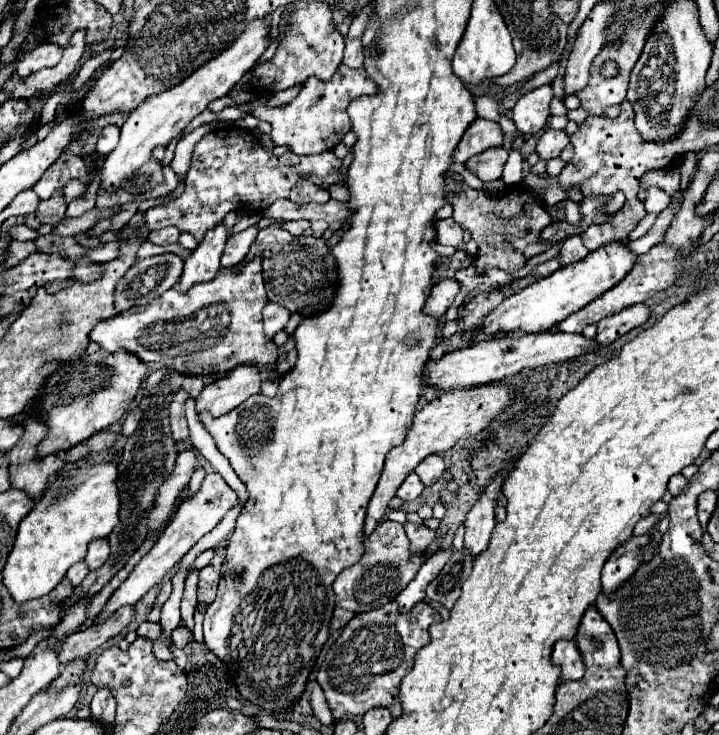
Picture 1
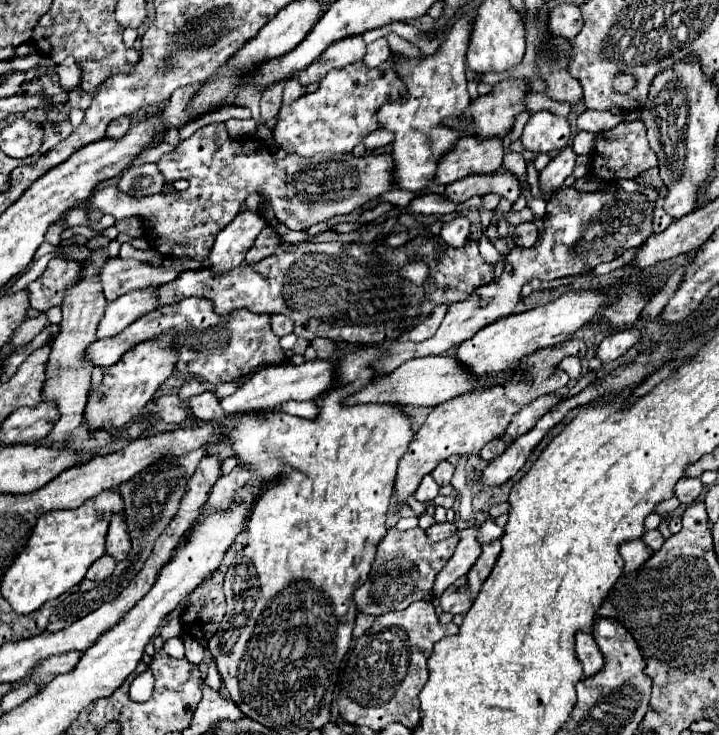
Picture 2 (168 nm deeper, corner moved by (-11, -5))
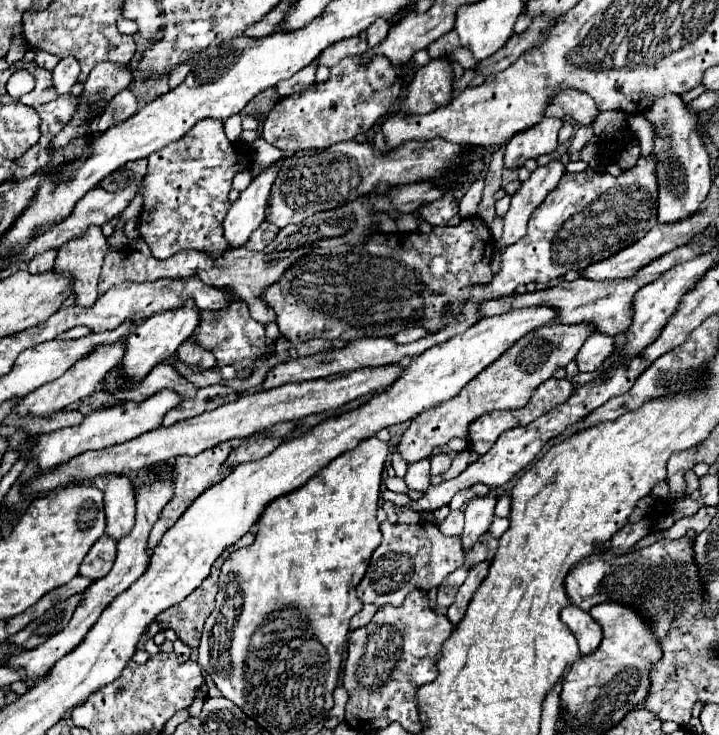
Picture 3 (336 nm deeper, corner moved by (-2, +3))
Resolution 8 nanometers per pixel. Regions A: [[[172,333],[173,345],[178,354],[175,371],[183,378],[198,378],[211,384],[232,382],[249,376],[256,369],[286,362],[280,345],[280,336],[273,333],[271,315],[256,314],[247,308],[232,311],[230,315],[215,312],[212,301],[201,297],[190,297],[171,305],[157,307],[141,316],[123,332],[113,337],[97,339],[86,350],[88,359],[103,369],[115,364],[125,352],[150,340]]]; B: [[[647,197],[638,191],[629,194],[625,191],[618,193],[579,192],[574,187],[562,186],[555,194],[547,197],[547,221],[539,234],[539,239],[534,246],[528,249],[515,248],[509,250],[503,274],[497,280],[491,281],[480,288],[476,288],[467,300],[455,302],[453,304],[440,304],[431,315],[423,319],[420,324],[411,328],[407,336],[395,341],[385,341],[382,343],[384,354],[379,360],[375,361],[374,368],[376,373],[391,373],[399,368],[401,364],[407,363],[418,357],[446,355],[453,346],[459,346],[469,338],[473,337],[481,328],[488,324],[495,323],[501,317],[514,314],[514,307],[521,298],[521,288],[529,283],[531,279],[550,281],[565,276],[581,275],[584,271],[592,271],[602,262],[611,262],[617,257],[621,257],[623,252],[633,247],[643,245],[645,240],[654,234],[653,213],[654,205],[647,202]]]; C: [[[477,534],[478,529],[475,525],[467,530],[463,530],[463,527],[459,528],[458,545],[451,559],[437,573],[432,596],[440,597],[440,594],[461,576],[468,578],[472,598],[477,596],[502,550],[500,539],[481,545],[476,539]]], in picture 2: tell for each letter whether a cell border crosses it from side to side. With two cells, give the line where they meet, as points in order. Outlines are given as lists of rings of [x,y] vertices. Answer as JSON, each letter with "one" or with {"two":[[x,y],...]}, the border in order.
{"A":"one","B":{"two":[[449,305],[432,335],[422,341],[415,342],[406,337]]},"C":{"two":[[482,545],[479,555],[466,575]]}}

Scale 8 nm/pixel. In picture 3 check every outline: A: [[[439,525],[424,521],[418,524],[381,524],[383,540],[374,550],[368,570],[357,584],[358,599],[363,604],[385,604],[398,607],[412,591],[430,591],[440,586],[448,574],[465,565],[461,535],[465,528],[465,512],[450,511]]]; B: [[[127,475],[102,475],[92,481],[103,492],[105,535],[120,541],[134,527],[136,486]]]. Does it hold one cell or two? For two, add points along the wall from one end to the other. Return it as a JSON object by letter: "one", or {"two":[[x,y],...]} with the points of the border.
{"A":{"two":[[438,525],[437,527],[446,535],[460,536]]},"B":"one"}

